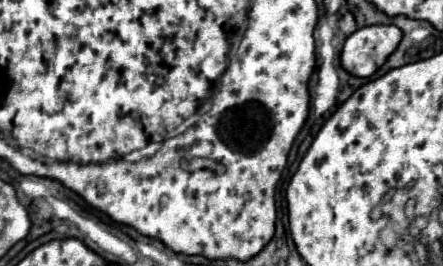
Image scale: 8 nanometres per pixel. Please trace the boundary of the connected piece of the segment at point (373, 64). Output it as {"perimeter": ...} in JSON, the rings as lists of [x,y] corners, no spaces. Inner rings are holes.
{"perimeter":[[[370,25],[352,33],[342,49],[342,67],[356,77],[370,77],[396,51],[402,31],[396,25]]]}

